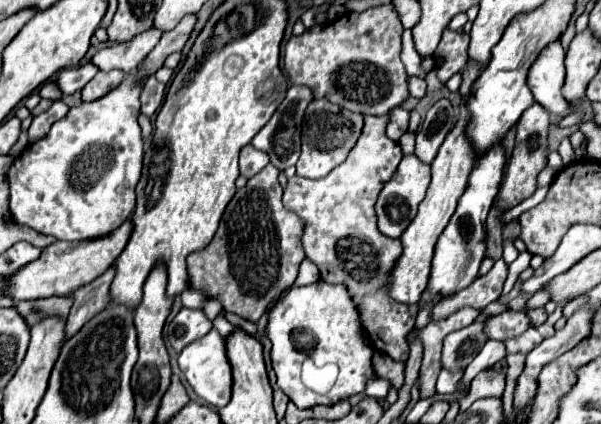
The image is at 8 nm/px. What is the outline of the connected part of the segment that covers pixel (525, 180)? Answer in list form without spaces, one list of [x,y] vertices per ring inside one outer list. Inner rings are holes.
[[[532,104],[518,120],[516,126],[516,146],[512,150],[512,158],[508,164],[508,170],[502,178],[500,192],[496,196],[496,206],[500,210],[510,210],[528,196],[534,194],[538,188],[538,174],[546,168],[546,156],[548,156],[548,128],[550,128],[550,116],[544,108],[538,108],[538,104]]]

